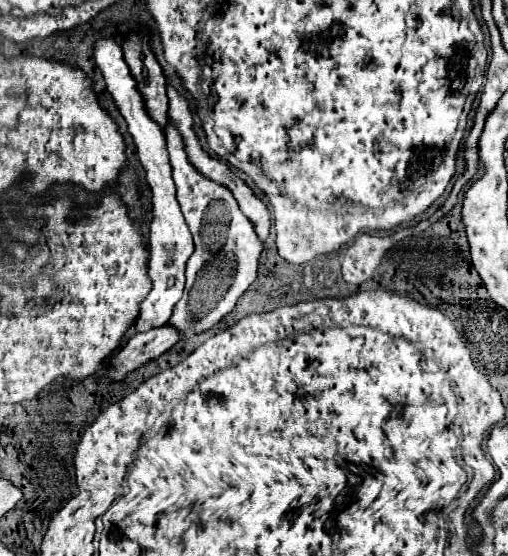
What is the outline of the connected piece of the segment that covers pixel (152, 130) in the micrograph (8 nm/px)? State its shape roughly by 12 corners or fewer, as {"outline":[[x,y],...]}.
{"outline":[[113,39],[95,63],[135,139],[153,193],[149,277],[137,331],[169,321],[191,231],[175,199],[163,129],[147,115]]}

